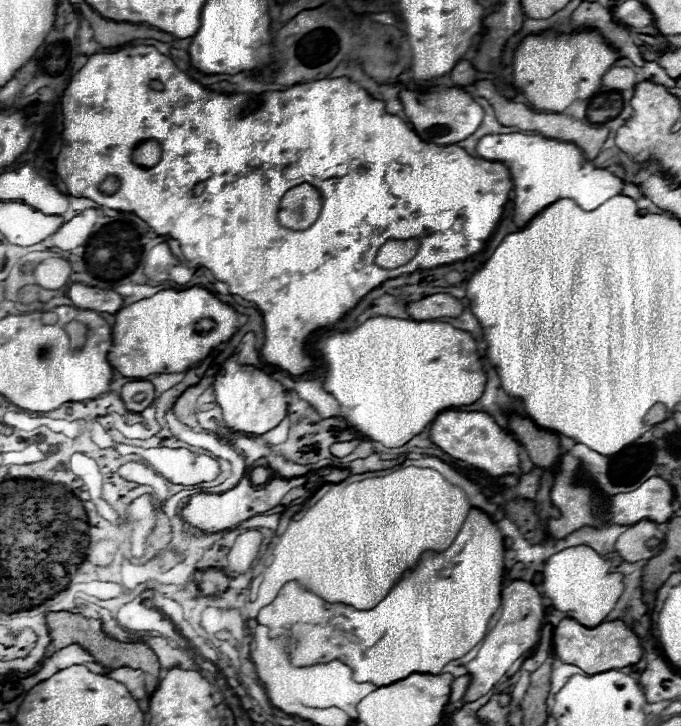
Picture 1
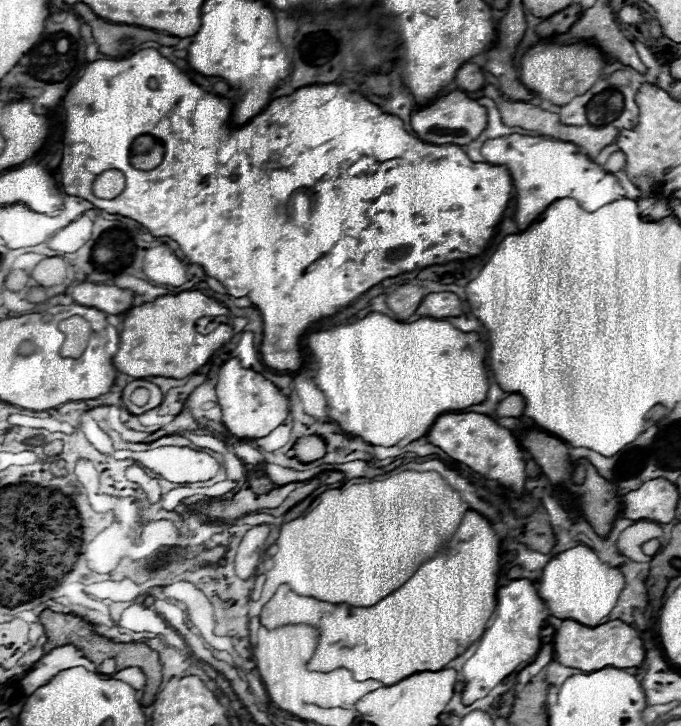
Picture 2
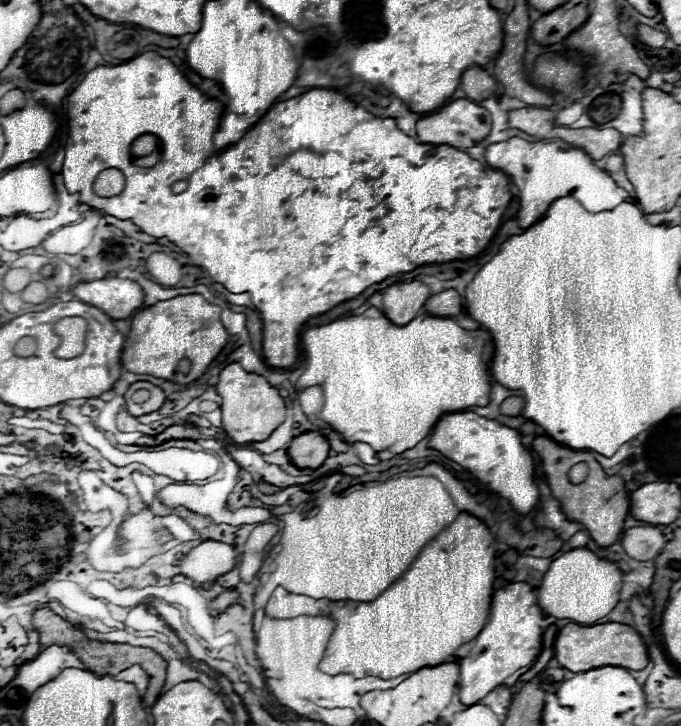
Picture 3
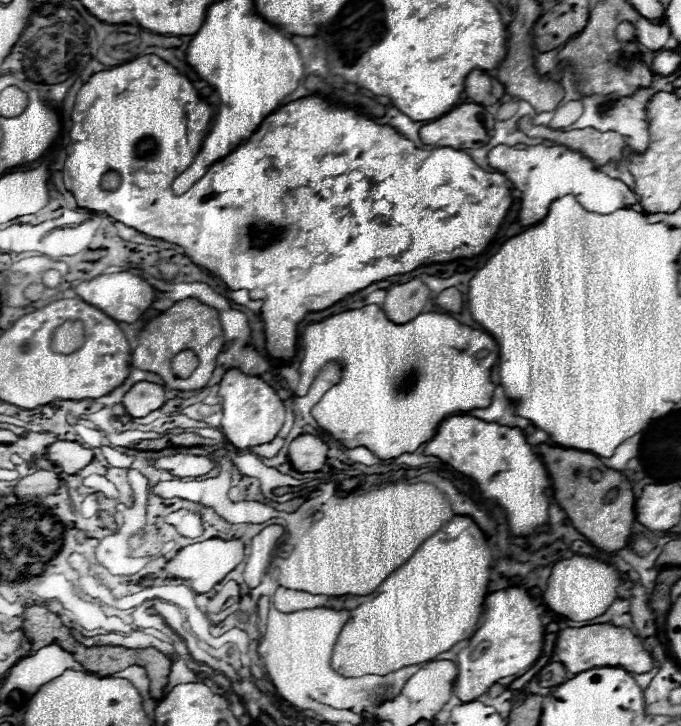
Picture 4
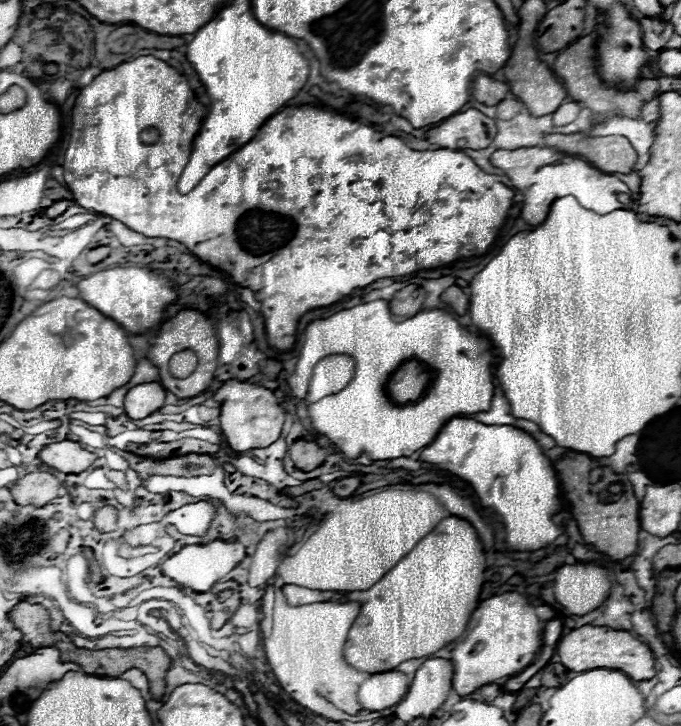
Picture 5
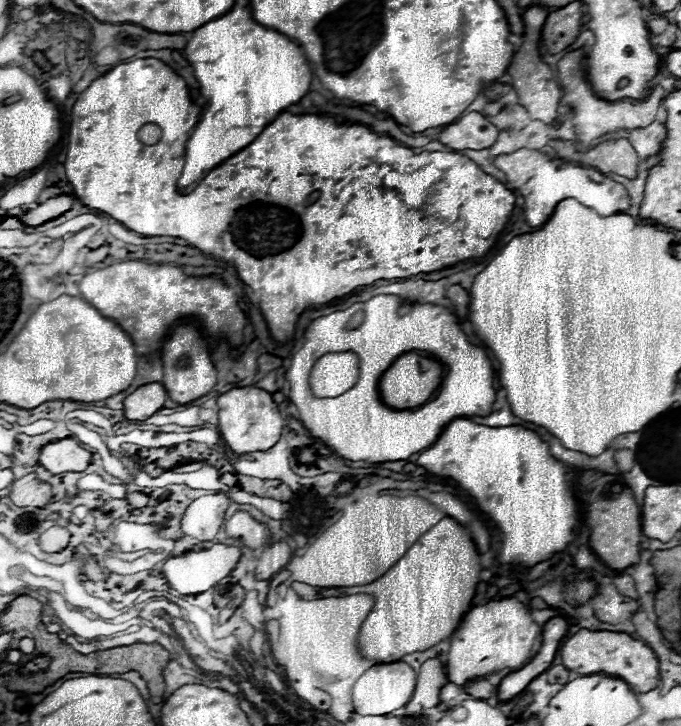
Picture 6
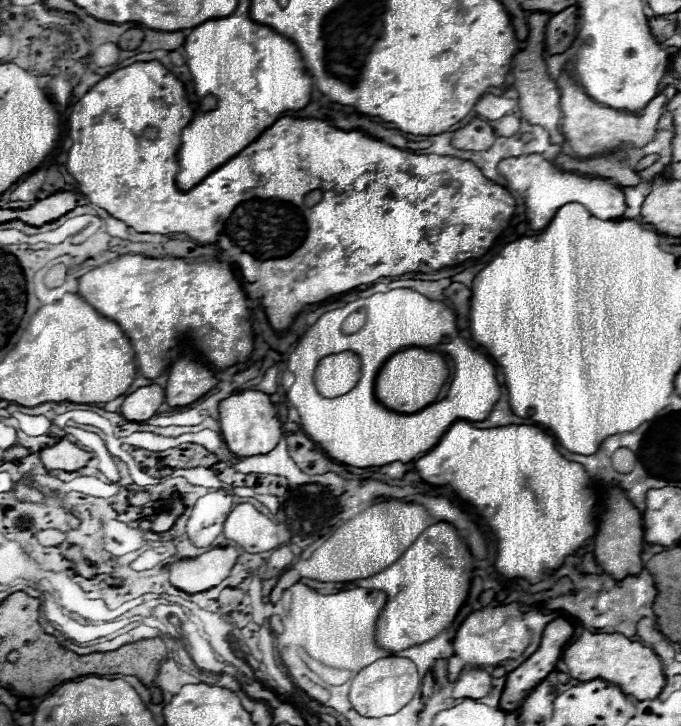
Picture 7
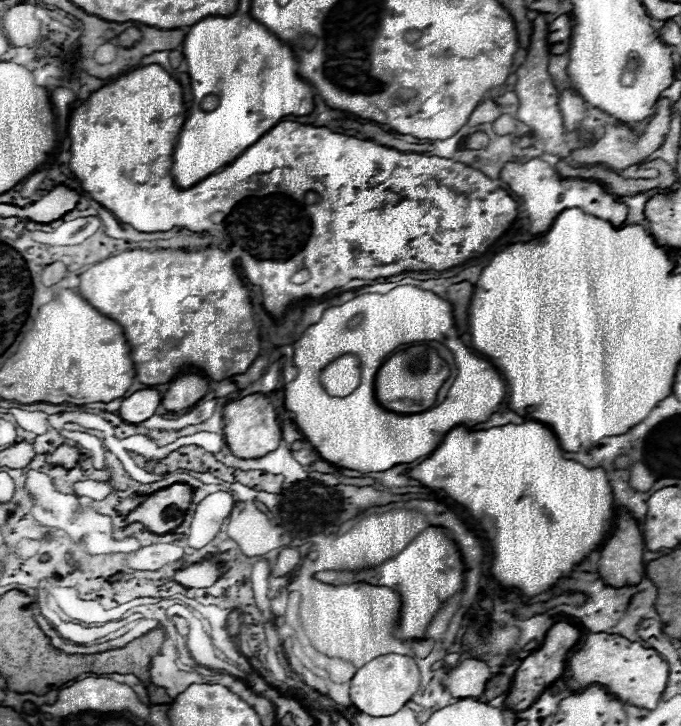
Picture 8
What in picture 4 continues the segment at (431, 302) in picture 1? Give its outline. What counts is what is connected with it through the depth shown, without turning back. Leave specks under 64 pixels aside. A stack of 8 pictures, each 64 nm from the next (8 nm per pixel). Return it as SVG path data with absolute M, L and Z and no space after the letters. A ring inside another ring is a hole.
M446 288L438 294L436 304L446 312L456 312L458 314L464 308L464 298L462 298L462 292L458 288Z

